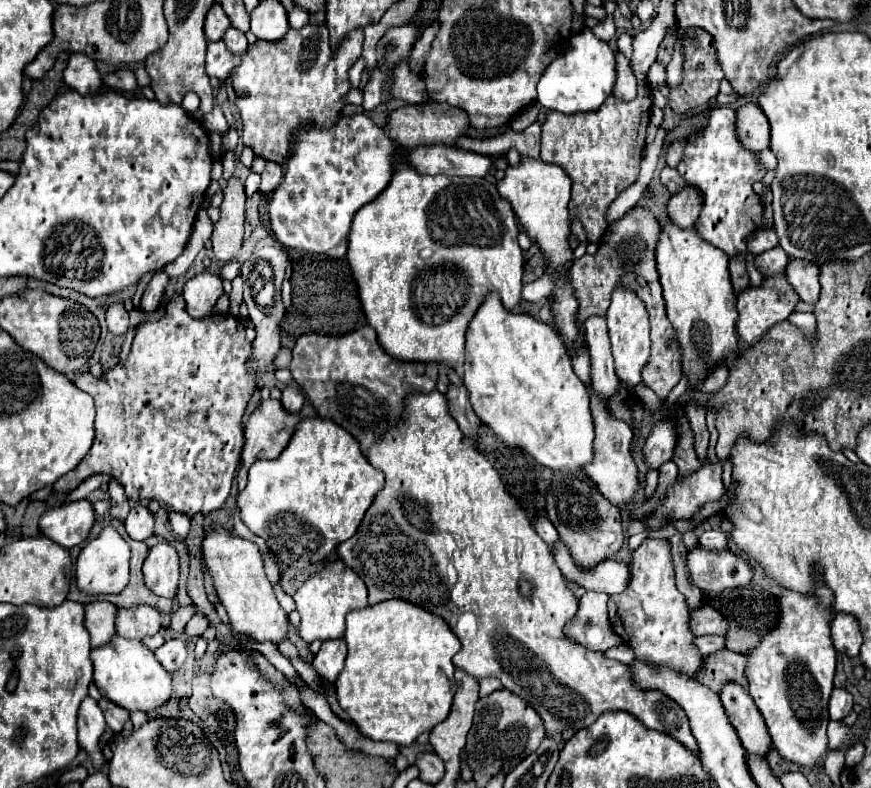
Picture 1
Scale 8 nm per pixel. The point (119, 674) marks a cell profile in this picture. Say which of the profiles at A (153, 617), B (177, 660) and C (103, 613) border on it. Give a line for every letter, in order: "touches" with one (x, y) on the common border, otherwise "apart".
A: touches (127, 638)
B: touches (160, 663)
C: touches (104, 643)

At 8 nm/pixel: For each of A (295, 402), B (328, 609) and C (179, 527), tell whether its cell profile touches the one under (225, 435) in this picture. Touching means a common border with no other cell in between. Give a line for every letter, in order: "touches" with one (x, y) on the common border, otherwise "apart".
A: apart
B: apart
C: touches (177, 510)

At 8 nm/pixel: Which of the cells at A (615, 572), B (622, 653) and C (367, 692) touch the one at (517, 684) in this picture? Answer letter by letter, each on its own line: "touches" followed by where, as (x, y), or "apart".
A: touches (558, 567)
B: touches (614, 660)
C: touches (415, 605)

